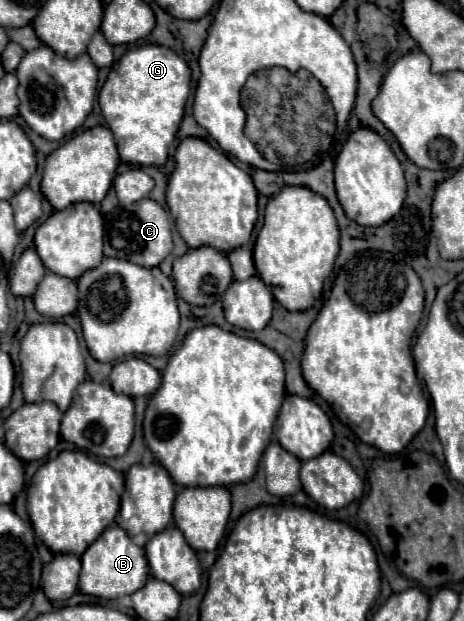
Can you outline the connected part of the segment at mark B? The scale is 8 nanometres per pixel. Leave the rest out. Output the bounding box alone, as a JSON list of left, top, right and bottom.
[80,525,148,599]

